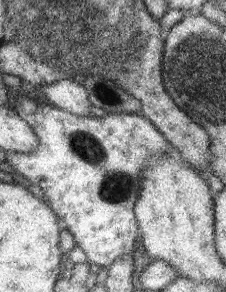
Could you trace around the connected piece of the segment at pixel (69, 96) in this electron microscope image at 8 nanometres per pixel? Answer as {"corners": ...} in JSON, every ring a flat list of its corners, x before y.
{"corners":[[59,80,49,85,39,85,37,91,43,93,53,106,74,116,90,115,91,103,85,89,73,81]]}

